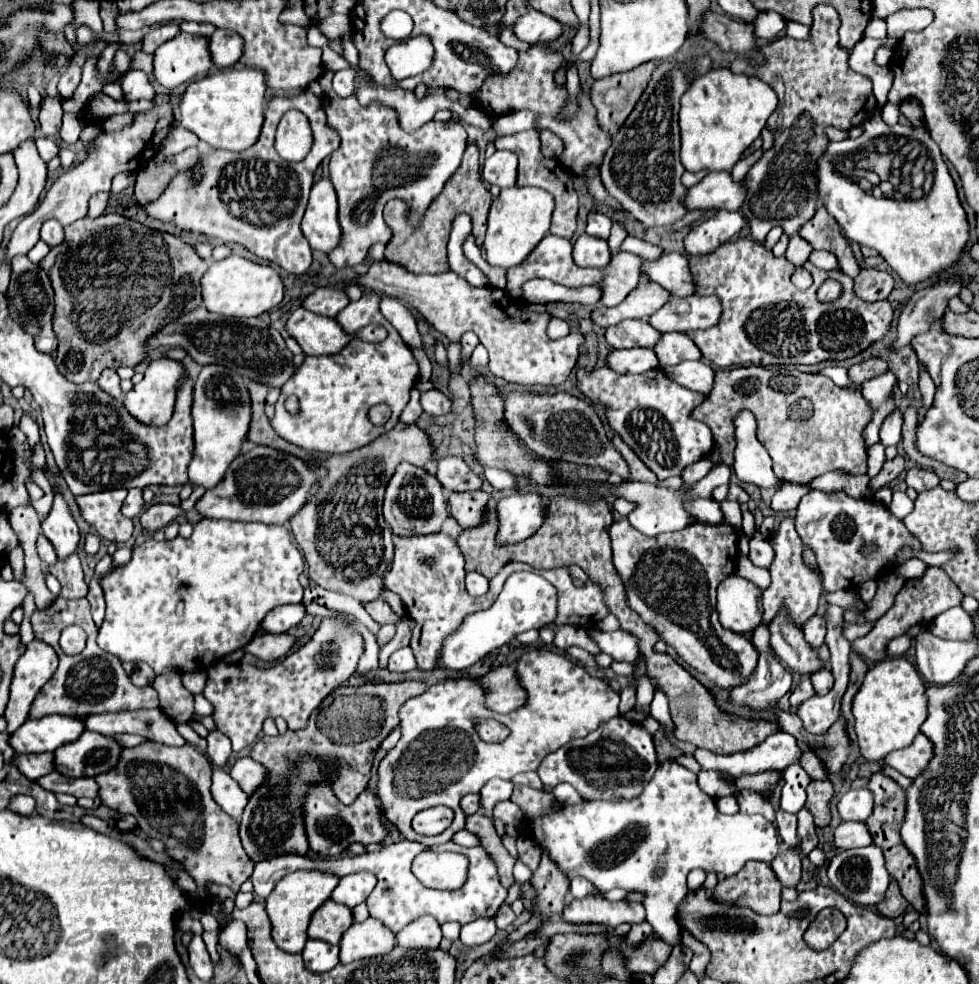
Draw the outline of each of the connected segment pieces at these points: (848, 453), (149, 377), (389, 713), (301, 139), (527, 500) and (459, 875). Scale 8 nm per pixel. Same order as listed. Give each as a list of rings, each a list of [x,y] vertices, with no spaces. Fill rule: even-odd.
[[[869,358],[859,364],[853,364],[849,368],[849,380],[851,386],[839,388],[835,386],[827,376],[821,374],[805,374],[795,368],[781,368],[781,370],[771,370],[763,366],[739,366],[733,370],[717,370],[715,372],[715,386],[707,400],[699,404],[693,410],[693,418],[699,422],[705,422],[715,440],[721,446],[721,460],[731,466],[733,464],[733,450],[735,450],[735,436],[731,436],[731,420],[735,414],[743,408],[751,410],[757,418],[757,438],[759,442],[767,448],[769,456],[773,458],[773,472],[777,478],[785,482],[795,482],[795,484],[807,484],[813,478],[831,472],[831,470],[849,470],[851,474],[865,474],[867,472],[867,452],[865,452],[865,442],[863,442],[863,428],[871,422],[873,418],[873,406],[857,392],[857,386],[871,376],[877,376],[887,370],[885,360],[881,358]]]
[[[169,358],[153,360],[145,370],[143,380],[125,394],[125,398],[123,398],[125,410],[129,410],[129,414],[133,414],[133,418],[137,418],[137,422],[141,422],[145,426],[167,424],[173,414],[173,404],[175,404],[175,384],[183,376],[183,372],[185,370],[183,370],[181,360],[169,360]]]
[[[397,682],[397,684],[369,684],[369,686],[343,686],[327,696],[317,708],[303,730],[277,736],[263,736],[251,750],[251,758],[267,766],[269,778],[245,806],[239,824],[239,838],[253,862],[279,854],[307,854],[309,844],[301,820],[301,796],[311,780],[323,780],[331,766],[339,766],[341,780],[337,780],[337,798],[351,804],[369,784],[371,764],[381,740],[399,724],[399,708],[409,698],[427,690],[423,682]]]
[[[289,110],[281,118],[277,128],[275,150],[279,152],[279,156],[287,162],[299,162],[307,156],[311,142],[313,134],[307,124],[307,118],[297,110]]]
[[[511,494],[499,500],[499,544],[513,544],[533,536],[545,522],[547,504],[541,494]]]
[[[421,852],[413,860],[413,874],[429,888],[455,890],[467,878],[467,858],[455,852]]]

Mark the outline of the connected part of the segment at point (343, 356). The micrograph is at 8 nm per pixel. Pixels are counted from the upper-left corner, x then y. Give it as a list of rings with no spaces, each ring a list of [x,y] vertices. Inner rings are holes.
[[[367,292],[357,302],[349,302],[341,314],[337,314],[339,326],[351,336],[351,342],[333,356],[305,356],[303,364],[295,370],[293,378],[281,388],[281,396],[275,404],[275,416],[271,420],[273,430],[287,442],[309,452],[339,454],[357,450],[373,438],[389,432],[409,402],[409,392],[419,378],[419,364],[411,348],[403,342],[399,332],[385,320],[379,310],[381,296]],[[369,322],[381,324],[387,330],[387,338],[379,344],[363,342],[355,338],[355,332]],[[295,394],[299,398],[299,412],[291,414],[285,408],[285,398]],[[385,402],[393,414],[385,426],[373,426],[367,412],[371,406]]]

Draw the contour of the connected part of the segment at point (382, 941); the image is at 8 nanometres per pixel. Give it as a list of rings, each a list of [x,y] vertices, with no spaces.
[[[367,918],[365,922],[353,922],[339,946],[339,962],[349,964],[353,960],[387,954],[395,946],[395,936],[379,920]]]

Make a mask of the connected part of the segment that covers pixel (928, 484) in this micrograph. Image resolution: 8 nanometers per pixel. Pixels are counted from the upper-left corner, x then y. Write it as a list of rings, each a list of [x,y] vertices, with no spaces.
[[[911,468],[907,470],[907,476],[905,476],[905,482],[907,486],[915,488],[917,492],[923,492],[923,490],[931,490],[939,484],[939,478],[933,470],[923,470],[923,468]]]

